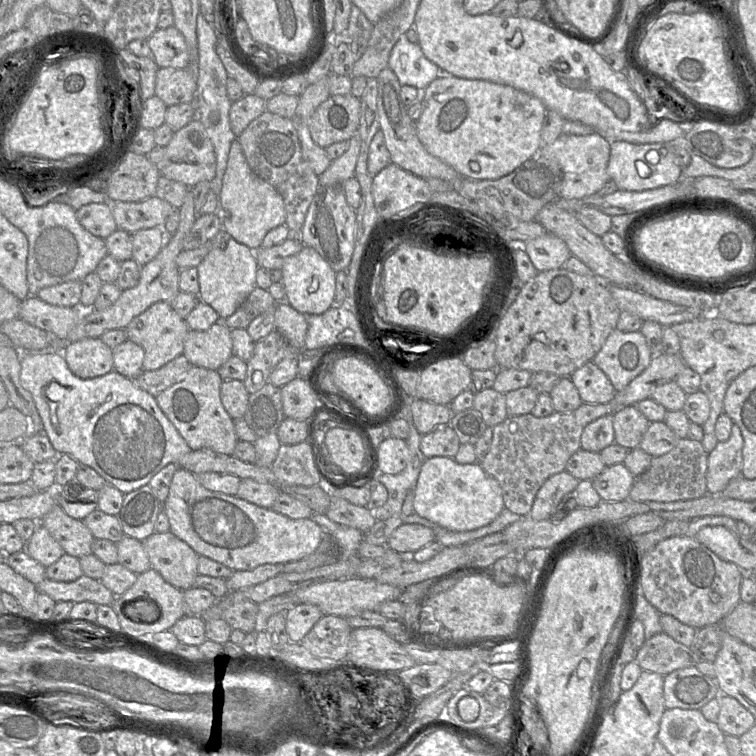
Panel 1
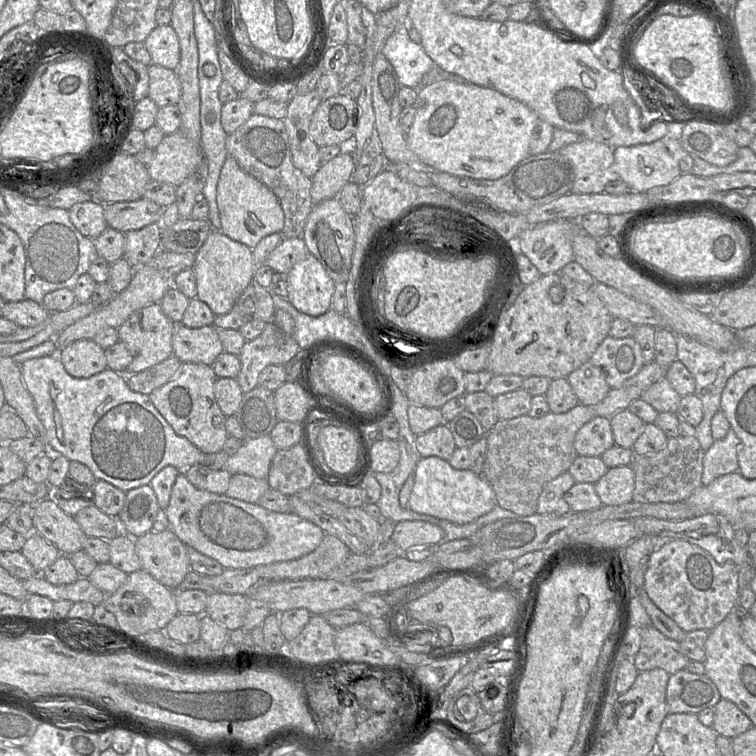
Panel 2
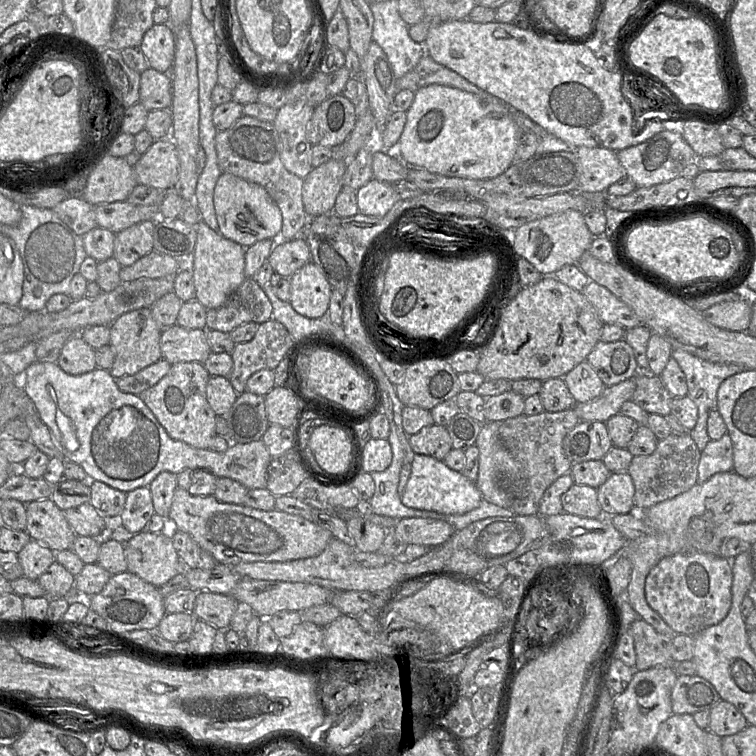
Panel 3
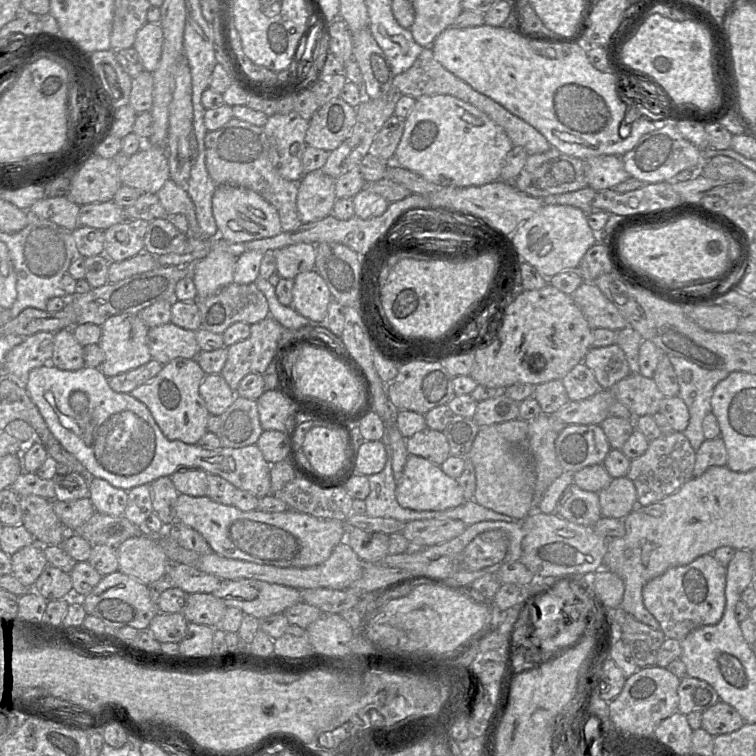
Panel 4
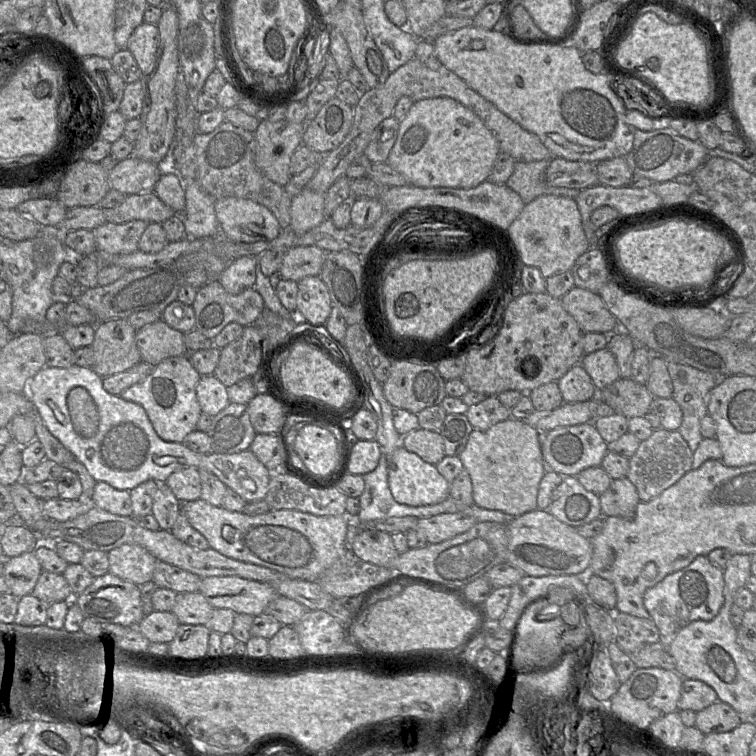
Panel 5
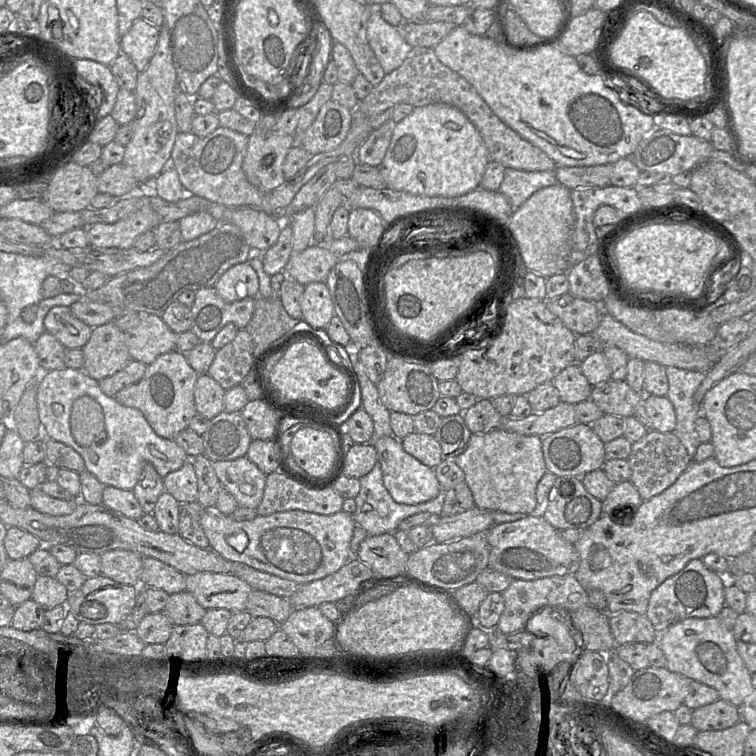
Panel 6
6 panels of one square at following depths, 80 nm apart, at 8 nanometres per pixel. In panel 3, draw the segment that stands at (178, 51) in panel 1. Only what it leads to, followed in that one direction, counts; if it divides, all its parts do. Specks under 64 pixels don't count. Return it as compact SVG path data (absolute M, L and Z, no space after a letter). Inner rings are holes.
M154 24L143 36L140 49L149 67L169 73L175 56L175 37L168 24Z

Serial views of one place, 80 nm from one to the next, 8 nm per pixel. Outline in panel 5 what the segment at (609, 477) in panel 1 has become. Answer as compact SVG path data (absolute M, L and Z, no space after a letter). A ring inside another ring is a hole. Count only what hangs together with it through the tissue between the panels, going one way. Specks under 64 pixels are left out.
M626 477L611 481L609 488L599 495L601 517L631 517L640 499L635 486Z

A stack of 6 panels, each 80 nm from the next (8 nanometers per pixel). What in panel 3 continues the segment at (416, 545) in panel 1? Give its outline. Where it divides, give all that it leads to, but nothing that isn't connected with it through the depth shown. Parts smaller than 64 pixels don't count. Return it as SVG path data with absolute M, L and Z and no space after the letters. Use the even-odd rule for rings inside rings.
M411 517L399 519L393 531L406 544L435 547L446 542L454 534L455 529L443 520Z

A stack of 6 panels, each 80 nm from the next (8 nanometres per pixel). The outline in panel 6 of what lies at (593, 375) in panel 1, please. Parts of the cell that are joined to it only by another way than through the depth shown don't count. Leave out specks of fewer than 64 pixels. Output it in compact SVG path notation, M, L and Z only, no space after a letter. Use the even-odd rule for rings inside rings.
M571 363L552 380L560 401L577 404L590 398L592 386L580 369L579 363Z

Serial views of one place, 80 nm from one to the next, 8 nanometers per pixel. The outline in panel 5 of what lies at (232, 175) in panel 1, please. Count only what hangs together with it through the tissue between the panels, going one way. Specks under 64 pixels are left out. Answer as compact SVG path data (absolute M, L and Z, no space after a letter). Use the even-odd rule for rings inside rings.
M218 198L214 203L220 233L234 242L270 241L282 231L275 215L246 198Z

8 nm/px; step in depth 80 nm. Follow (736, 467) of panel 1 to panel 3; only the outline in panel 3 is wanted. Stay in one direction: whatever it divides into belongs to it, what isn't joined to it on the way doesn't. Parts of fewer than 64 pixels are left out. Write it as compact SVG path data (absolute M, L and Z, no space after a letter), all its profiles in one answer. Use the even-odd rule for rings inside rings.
M728 433L718 440L710 440L701 451L698 464L697 483L703 483L718 472L728 472L733 470L733 444Z

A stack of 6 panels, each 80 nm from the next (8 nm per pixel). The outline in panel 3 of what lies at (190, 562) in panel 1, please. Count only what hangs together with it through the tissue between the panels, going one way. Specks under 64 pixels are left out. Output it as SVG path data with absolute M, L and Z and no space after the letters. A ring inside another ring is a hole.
M170 529L160 533L144 530L125 536L124 553L127 571L155 587L162 586L184 571Z

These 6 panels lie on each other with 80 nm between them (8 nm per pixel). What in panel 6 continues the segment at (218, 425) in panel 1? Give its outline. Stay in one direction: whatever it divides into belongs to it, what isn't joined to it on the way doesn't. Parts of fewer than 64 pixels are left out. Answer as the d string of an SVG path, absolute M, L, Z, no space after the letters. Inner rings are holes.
M174 350L159 356L148 365L140 381L120 390L114 398L124 406L141 411L157 435L174 439L179 432L188 428L190 420L197 414L194 388L198 375L184 353Z

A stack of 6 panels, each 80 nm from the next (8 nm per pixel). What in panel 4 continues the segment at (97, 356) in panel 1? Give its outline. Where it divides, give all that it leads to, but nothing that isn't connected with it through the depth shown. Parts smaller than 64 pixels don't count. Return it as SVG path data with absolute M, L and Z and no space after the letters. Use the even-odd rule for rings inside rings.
M71 329L60 330L54 334L54 348L50 364L66 371L82 369L85 367L83 348Z

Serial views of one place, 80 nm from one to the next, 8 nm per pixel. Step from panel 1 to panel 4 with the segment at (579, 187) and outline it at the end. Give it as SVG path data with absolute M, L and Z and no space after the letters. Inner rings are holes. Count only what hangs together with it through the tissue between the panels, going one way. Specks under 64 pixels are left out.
M616 155L590 157L587 159L587 163L588 187L595 191L612 188L630 177L621 157Z

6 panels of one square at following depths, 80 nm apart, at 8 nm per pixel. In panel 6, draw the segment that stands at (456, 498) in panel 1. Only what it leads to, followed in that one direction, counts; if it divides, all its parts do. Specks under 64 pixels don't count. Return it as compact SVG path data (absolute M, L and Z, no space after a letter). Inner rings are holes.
M392 436L374 438L371 441L377 452L377 460L381 465L383 484L392 498L400 504L415 505L435 498L441 492L434 468L421 463L407 453L401 440Z

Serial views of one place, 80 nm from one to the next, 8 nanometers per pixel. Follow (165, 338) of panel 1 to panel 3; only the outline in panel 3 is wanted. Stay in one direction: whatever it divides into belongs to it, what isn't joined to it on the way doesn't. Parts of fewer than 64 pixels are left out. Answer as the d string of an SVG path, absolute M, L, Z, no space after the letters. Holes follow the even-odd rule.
M151 307L141 308L122 314L110 325L110 343L115 353L114 363L109 370L118 379L125 375L133 375L162 359L160 347L163 327L152 315Z

